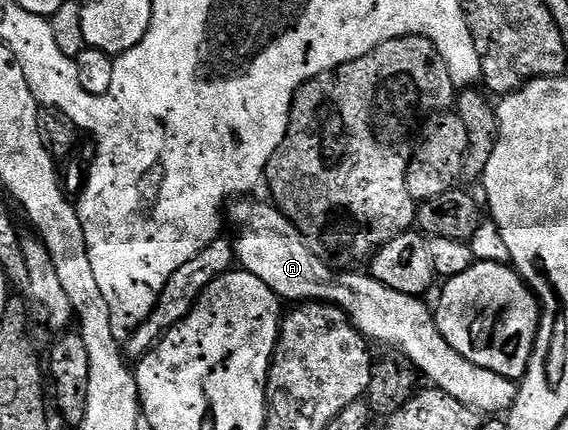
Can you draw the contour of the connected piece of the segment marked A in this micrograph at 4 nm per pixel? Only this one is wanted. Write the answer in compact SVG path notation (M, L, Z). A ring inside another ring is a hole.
M241 197L236 201L230 202L227 207L227 215L234 219L241 226L241 236L235 239L235 259L244 270L249 271L263 285L267 285L274 291L278 299L288 301L290 304L300 305L302 303L328 303L331 307L338 307L345 312L350 323L365 336L366 340L372 341L377 345L384 345L389 349L396 349L413 362L422 376L430 379L432 386L436 390L447 393L455 397L463 405L472 407L478 413L505 413L512 407L517 396L518 384L507 377L499 377L499 373L491 373L489 369L479 369L467 357L455 353L451 345L439 333L434 312L418 296L408 295L407 293L395 293L395 289L387 289L372 274L353 275L357 273L342 273L340 270L329 267L305 244L305 238L295 229L295 225L283 212L278 211L272 202L252 203L252 198Z

